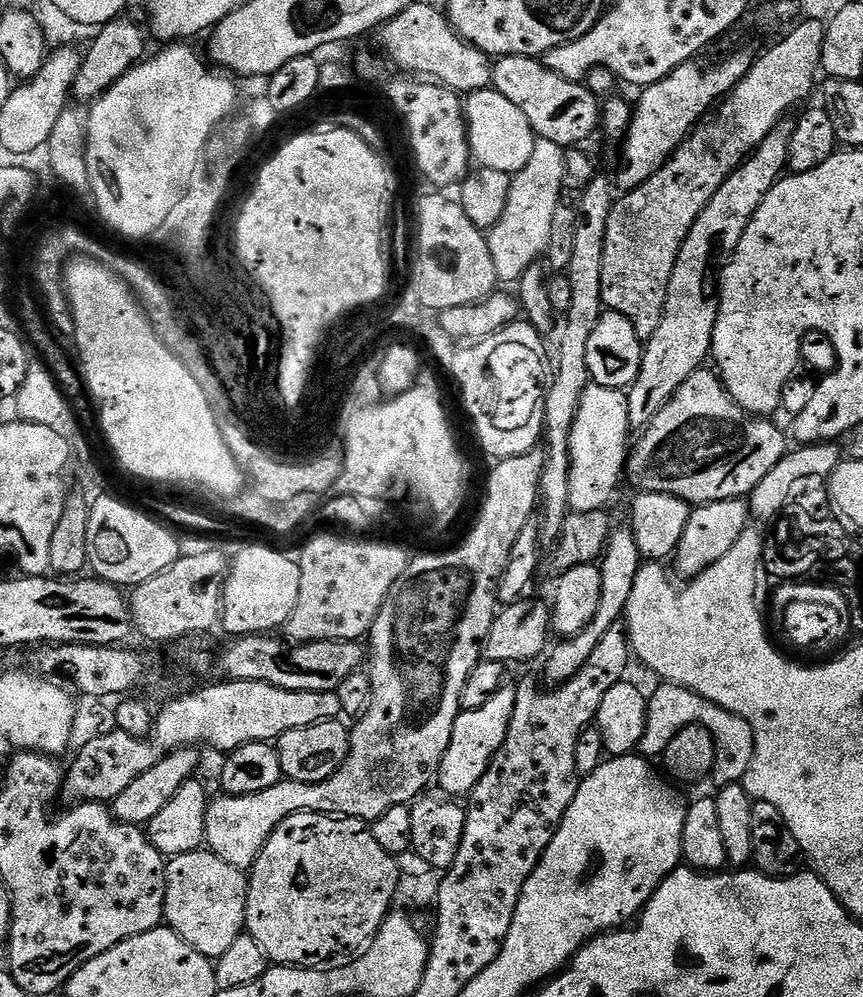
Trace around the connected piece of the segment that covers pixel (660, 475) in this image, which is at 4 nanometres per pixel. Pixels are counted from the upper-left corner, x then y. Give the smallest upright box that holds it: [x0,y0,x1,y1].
[626,370,790,506]

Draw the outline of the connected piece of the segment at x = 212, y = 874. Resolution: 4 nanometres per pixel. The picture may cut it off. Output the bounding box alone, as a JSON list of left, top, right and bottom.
[164,852,241,958]

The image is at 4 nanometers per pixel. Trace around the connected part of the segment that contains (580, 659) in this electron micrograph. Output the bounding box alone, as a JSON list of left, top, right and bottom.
[544,531,642,685]

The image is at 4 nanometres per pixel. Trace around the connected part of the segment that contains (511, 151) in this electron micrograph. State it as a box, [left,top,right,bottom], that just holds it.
[463,86,538,174]

